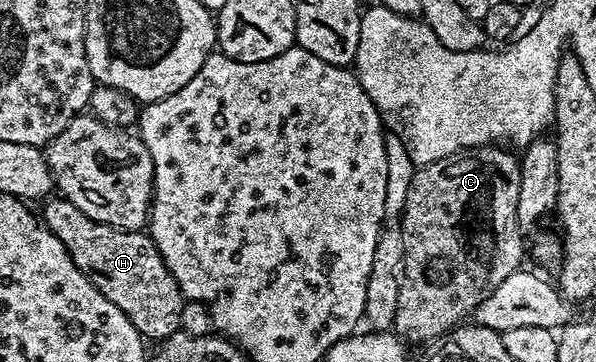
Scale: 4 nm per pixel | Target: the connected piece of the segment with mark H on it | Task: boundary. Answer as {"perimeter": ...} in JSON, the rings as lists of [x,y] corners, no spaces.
{"perimeter":[[[62,195],[52,196],[44,200],[42,205],[42,223],[64,245],[73,263],[92,281],[97,291],[124,312],[142,338],[148,342],[158,343],[164,341],[169,334],[176,332],[177,318],[183,309],[185,298],[180,293],[169,267],[163,262],[162,255],[159,254],[157,247],[146,232],[114,229],[105,223],[89,219],[85,211],[73,207],[73,203],[65,200]]]}

